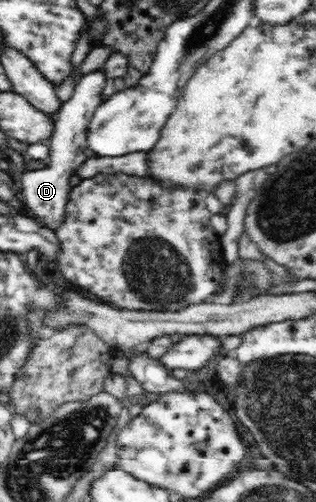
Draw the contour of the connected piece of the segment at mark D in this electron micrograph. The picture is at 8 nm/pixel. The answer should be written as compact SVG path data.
M98 69L83 74L74 87L72 96L62 102L59 115L55 121L53 135L47 143L49 155L48 168L24 171L21 176L22 193L27 207L35 213L36 217L43 219L45 227L56 231L66 218L66 207L69 197L69 179L91 154L88 150L87 128L93 118L94 111L101 105L101 91L106 83L103 70Z

